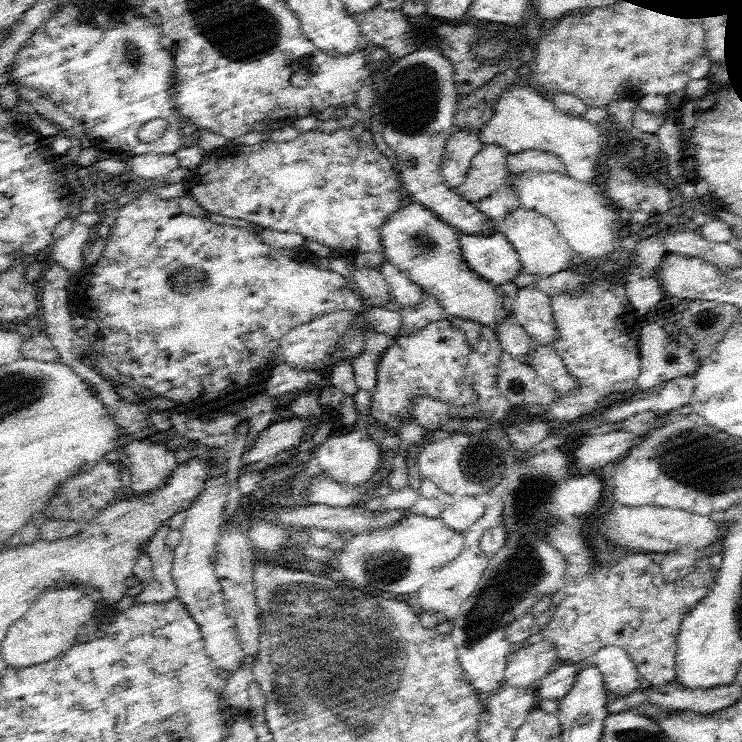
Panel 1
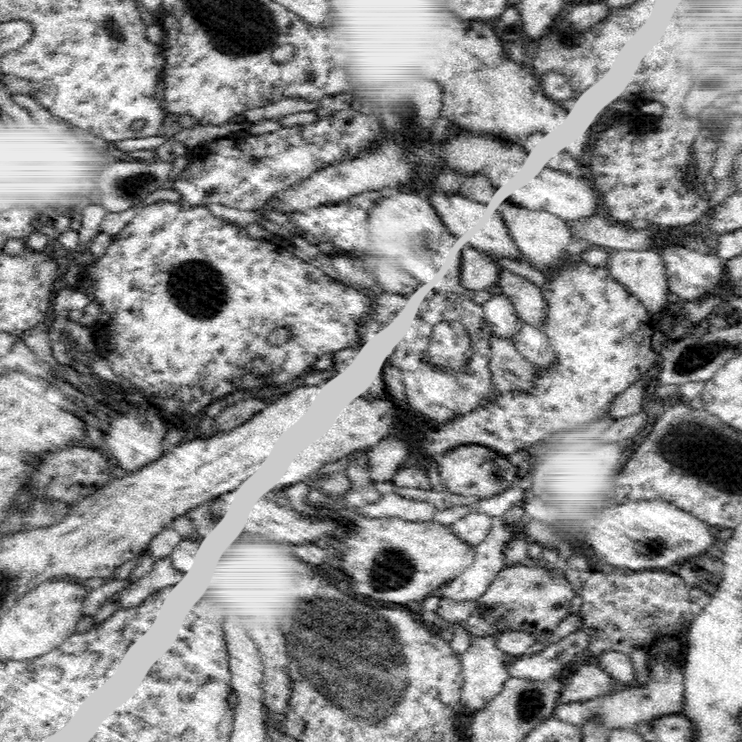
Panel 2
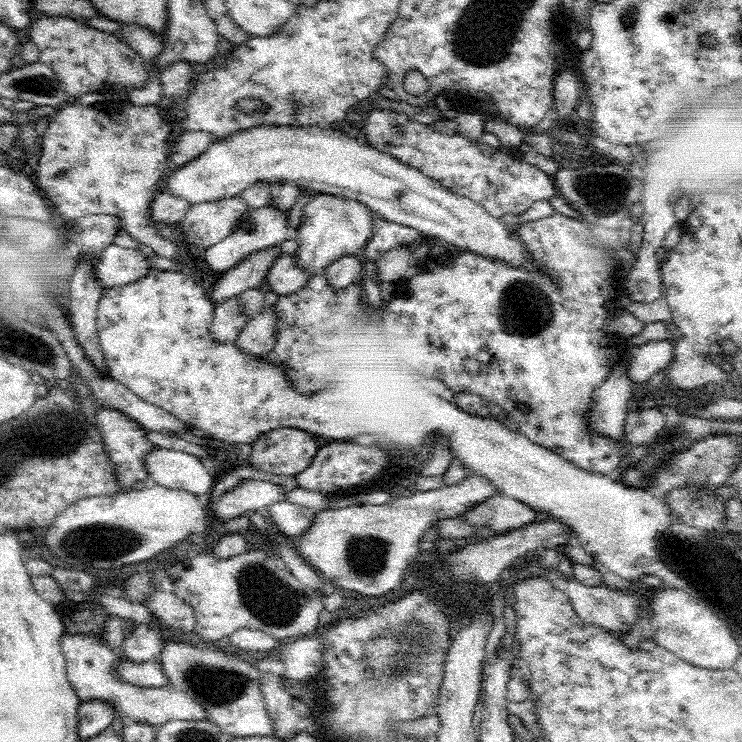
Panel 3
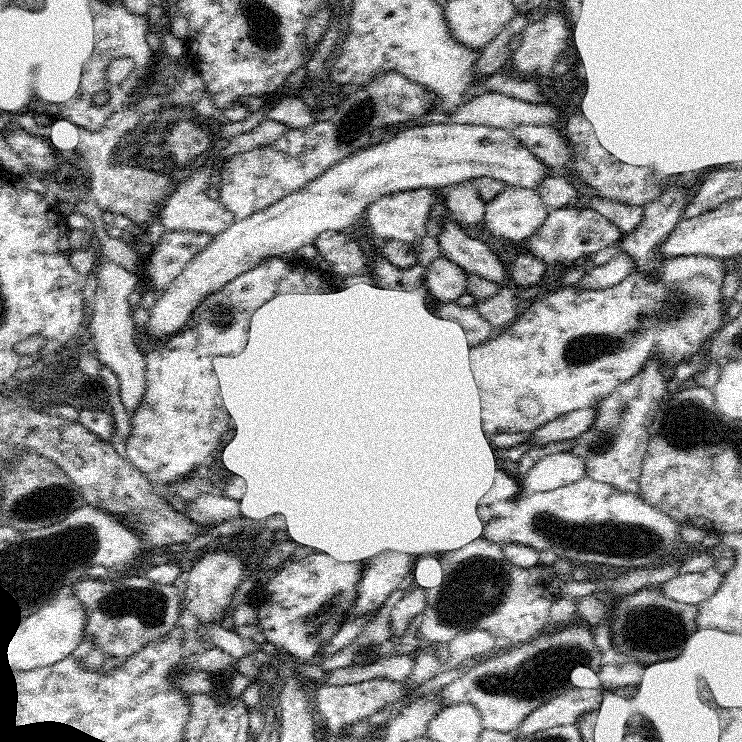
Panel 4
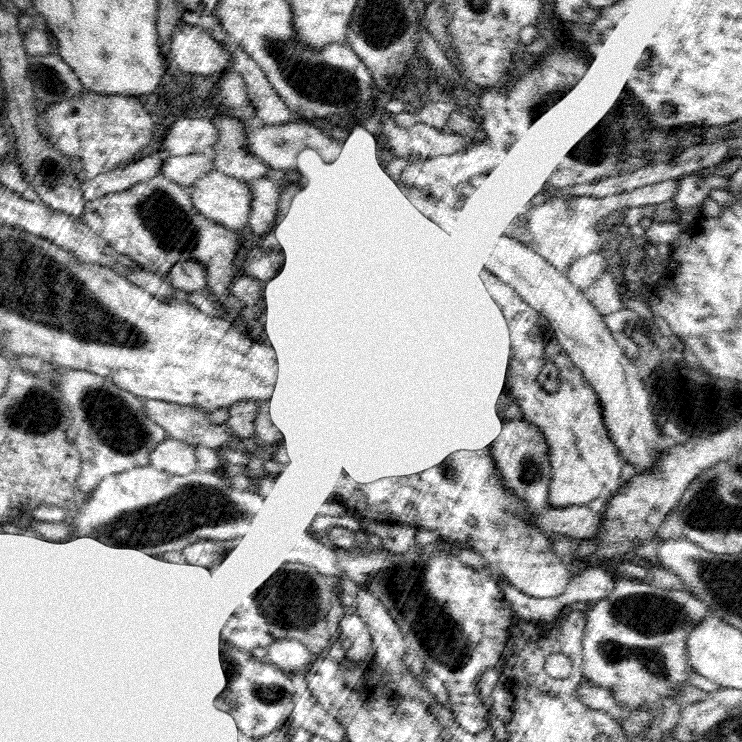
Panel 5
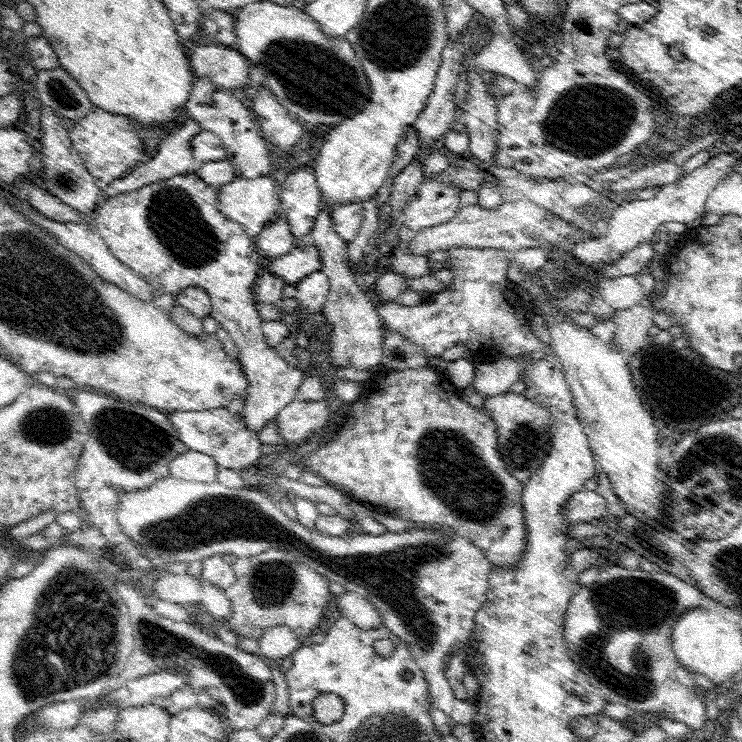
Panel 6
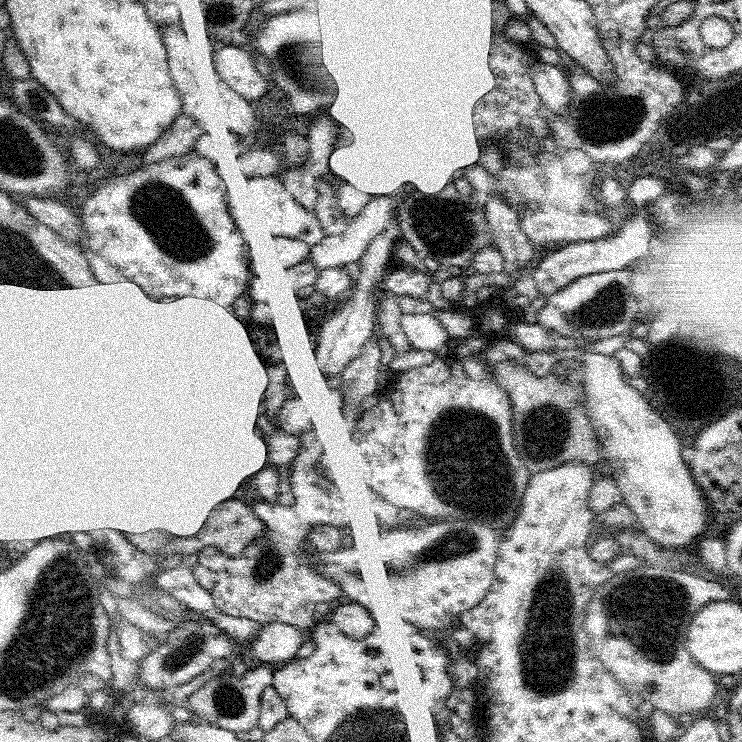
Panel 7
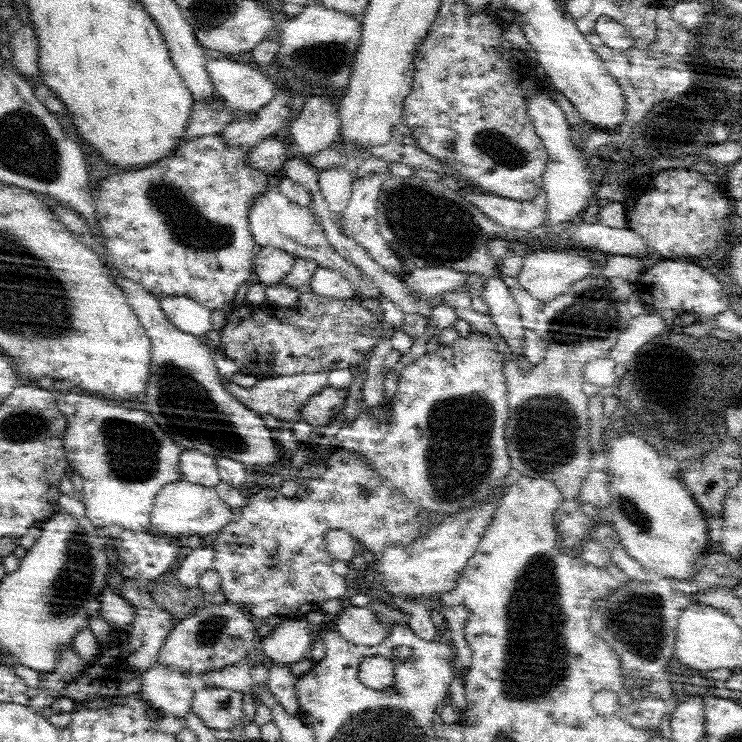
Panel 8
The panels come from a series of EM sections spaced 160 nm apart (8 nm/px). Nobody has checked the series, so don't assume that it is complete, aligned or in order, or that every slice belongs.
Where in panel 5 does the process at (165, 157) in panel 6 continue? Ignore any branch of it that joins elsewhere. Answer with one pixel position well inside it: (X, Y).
(138, 171)

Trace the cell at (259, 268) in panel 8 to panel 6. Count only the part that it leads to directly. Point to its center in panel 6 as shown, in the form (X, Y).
(276, 240)

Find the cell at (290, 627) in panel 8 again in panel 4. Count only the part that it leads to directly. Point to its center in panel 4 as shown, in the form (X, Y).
(479, 643)

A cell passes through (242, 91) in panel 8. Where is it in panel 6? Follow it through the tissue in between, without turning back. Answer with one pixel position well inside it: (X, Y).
(228, 67)

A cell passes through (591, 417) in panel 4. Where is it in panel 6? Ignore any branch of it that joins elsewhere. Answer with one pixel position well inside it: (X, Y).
(216, 432)

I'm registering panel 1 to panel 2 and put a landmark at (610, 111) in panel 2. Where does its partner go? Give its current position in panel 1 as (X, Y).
(602, 104)

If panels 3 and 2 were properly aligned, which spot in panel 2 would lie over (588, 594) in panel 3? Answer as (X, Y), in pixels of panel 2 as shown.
(144, 587)

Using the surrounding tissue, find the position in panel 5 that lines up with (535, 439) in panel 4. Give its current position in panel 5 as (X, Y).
(189, 426)

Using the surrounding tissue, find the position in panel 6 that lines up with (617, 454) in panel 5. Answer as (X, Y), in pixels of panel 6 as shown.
(600, 442)

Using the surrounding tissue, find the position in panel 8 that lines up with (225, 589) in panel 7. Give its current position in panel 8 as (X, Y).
(234, 586)

